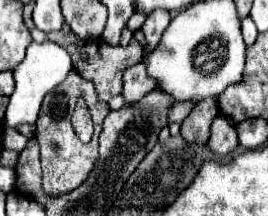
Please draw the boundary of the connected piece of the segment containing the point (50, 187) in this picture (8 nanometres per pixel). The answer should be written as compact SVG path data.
M75 69L71 71L71 75L67 75L69 79L65 79L59 87L55 87L53 91L49 91L43 99L41 105L41 113L37 119L37 131L35 131L35 139L39 141L41 147L41 167L43 167L43 189L47 195L65 195L71 193L73 189L79 187L79 183L85 183L87 177L91 175L91 171L97 165L99 159L99 143L97 143L97 135L99 135L99 127L93 133L93 139L89 143L81 143L79 137L75 135L73 127L71 127L71 115L73 115L73 107L77 101L77 95L83 93L93 117L93 123L103 123L103 119L107 117L107 113L111 111L109 105L105 101L99 101L97 93L95 93L95 85L87 79L83 79Z

